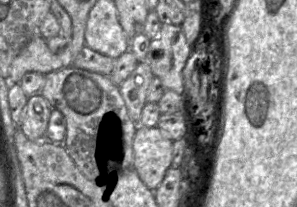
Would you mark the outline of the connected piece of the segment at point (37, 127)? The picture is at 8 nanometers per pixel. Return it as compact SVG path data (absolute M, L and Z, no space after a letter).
M36 94L28 98L19 129L32 141L45 140L45 133L52 111L49 102Z

